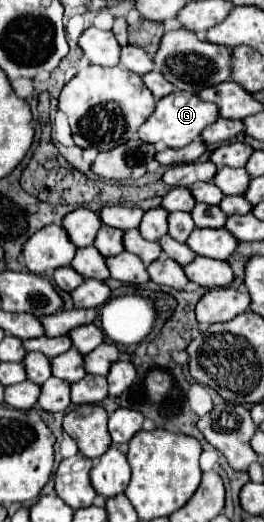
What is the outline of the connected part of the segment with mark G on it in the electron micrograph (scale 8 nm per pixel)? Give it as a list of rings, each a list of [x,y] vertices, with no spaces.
[[[175,90],[157,102],[155,112],[147,118],[147,122],[139,128],[137,134],[143,142],[151,142],[151,144],[165,142],[169,148],[183,148],[183,146],[191,144],[193,140],[201,138],[201,132],[209,124],[213,124],[217,118],[219,118],[219,112],[217,112],[215,104],[201,100],[195,92]]]

